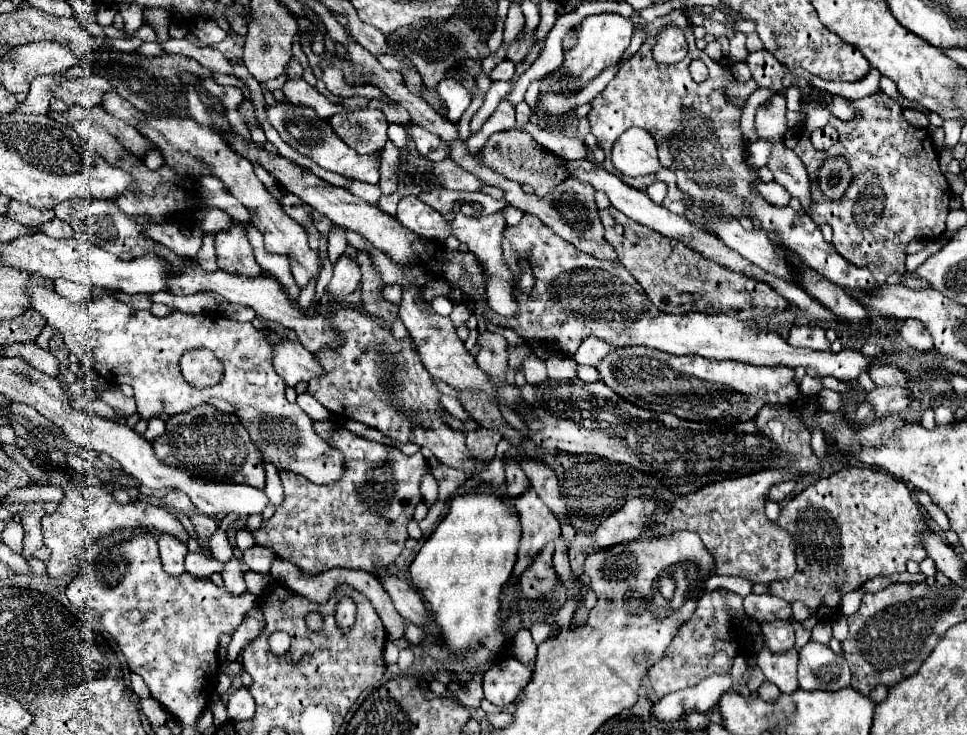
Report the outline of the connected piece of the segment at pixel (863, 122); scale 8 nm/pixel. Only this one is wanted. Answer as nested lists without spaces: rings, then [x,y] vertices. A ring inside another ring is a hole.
[[[818,91],[806,95],[806,101],[800,103],[800,113],[806,115],[802,125],[806,135],[812,135],[816,129],[826,125],[832,125],[838,131],[838,141],[830,149],[814,149],[810,137],[800,137],[794,149],[806,165],[810,177],[812,205],[808,215],[816,225],[828,223],[834,233],[832,245],[836,251],[854,265],[868,267],[882,285],[888,273],[906,271],[904,259],[906,245],[910,241],[942,237],[950,203],[950,187],[938,167],[938,153],[932,137],[926,133],[926,129],[916,129],[906,121],[902,117],[902,107],[894,99],[884,93],[876,93],[850,101],[850,105],[860,111],[860,117],[844,123],[826,109],[824,97],[828,97],[828,93]],[[814,103],[820,103],[822,107],[814,107]],[[834,155],[848,157],[854,171],[852,185],[840,201],[828,201],[816,185],[818,169],[824,157]]]

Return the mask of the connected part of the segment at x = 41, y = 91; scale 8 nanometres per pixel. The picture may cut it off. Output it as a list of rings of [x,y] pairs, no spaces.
[[[48,75],[48,77],[38,77],[32,83],[32,89],[26,97],[24,103],[18,105],[20,113],[34,113],[34,115],[46,115],[48,113],[48,105],[52,99],[52,85],[54,85],[54,77],[60,75]]]

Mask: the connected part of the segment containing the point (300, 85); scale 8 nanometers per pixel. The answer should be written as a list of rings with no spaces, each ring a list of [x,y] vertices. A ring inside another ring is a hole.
[[[290,79],[290,81],[286,81],[286,85],[282,87],[282,93],[286,95],[286,99],[290,103],[300,103],[300,105],[308,105],[308,107],[316,109],[324,119],[328,119],[328,117],[332,117],[337,113],[351,112],[345,107],[340,105],[336,106],[330,101],[326,101],[326,97],[322,97],[304,79]]]

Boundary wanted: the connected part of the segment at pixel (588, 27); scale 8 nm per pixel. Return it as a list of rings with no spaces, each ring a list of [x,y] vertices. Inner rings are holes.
[[[600,13],[600,15],[590,15],[586,17],[578,27],[576,27],[576,39],[578,45],[574,49],[564,51],[564,65],[550,77],[542,79],[548,85],[566,85],[568,89],[576,91],[578,87],[584,87],[588,81],[592,81],[596,75],[600,75],[602,69],[614,67],[624,51],[630,45],[630,37],[634,33],[634,23],[632,19],[626,19],[616,13]]]

